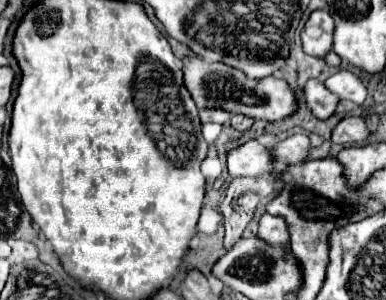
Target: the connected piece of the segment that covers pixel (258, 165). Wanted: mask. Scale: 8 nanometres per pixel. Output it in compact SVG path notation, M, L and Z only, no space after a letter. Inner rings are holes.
M249 140L227 152L227 170L229 176L261 176L261 174L277 174L273 168L269 152L257 140Z

